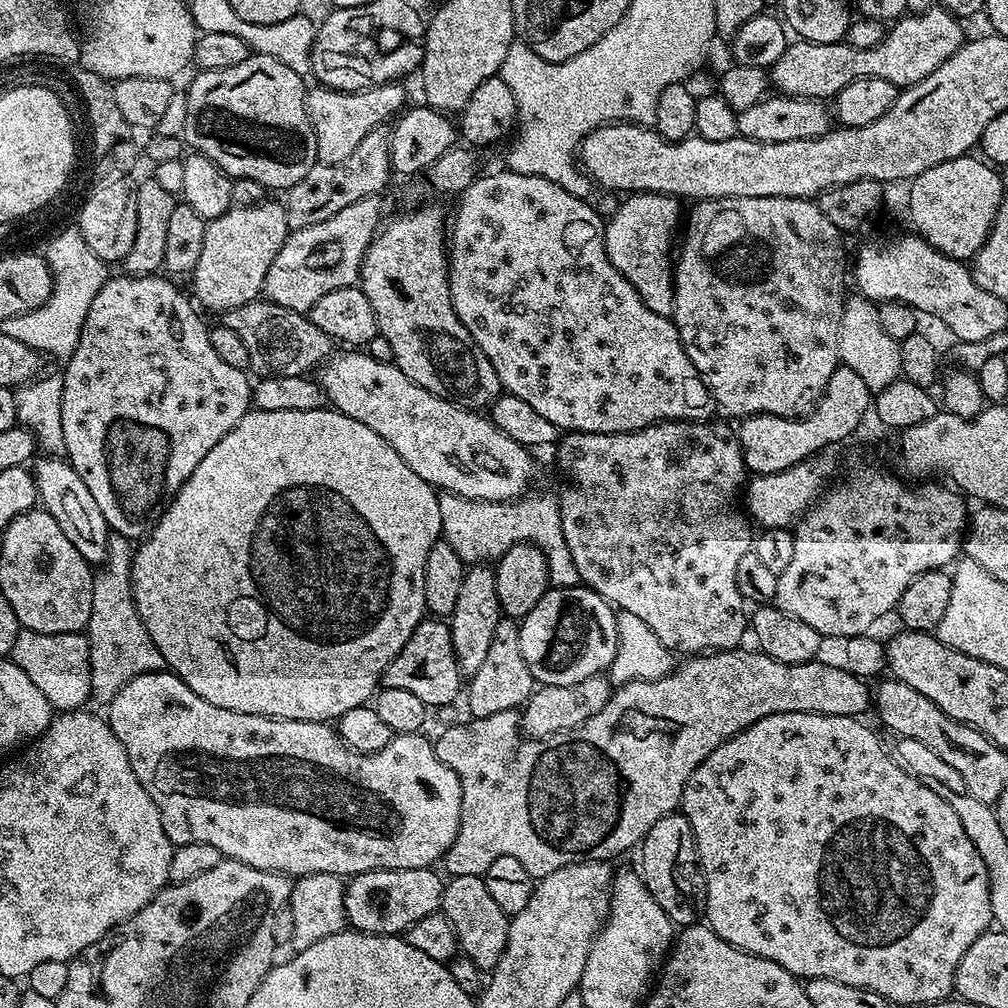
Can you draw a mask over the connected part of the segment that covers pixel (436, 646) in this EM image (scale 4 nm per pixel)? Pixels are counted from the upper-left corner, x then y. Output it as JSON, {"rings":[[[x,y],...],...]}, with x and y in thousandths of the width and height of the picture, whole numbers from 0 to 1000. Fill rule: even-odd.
{"rings":[[[422,613],[407,629],[403,641],[383,661],[379,672],[380,682],[391,685],[407,685],[414,692],[426,700],[447,697],[458,687],[458,668],[450,643],[444,619],[437,613]],[[457,675],[457,679],[456,679]]]}

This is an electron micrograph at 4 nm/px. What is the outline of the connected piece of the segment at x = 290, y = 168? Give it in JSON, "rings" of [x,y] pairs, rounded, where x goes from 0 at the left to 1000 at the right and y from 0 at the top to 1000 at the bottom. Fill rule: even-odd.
{"rings":[[[248,54],[234,65],[223,68],[204,68],[195,70],[190,84],[185,87],[185,125],[181,139],[191,151],[198,151],[208,161],[212,161],[231,179],[248,177],[264,188],[279,187],[285,188],[307,172],[315,161],[313,158],[313,138],[312,125],[304,113],[303,76],[288,69],[276,58]]]}

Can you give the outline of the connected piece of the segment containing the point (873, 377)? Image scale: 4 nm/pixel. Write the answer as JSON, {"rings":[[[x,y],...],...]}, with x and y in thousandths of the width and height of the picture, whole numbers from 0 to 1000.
{"rings":[[[846,292],[837,299],[835,323],[831,327],[831,347],[833,361],[847,367],[847,371],[852,371],[855,379],[859,379],[866,390],[874,389],[883,383],[883,379],[894,376],[892,340],[879,331],[875,319],[871,319],[870,303],[857,294]]]}

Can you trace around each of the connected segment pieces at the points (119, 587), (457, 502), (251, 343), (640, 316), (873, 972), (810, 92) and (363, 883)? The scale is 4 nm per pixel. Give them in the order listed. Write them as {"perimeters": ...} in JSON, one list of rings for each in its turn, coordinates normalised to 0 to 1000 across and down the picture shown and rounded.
{"perimeters":[[[[108,531],[107,555],[94,564],[91,573],[91,608],[85,630],[89,641],[90,693],[96,694],[99,700],[106,700],[113,692],[113,688],[117,688],[117,685],[121,685],[121,681],[125,681],[125,677],[129,677],[129,673],[137,673],[137,669],[145,669],[146,667],[158,667],[164,662],[157,641],[153,641],[149,629],[145,629],[145,621],[137,609],[135,598],[131,592],[132,551],[132,541],[124,532]]],[[[437,488],[437,509],[438,510],[438,535],[460,556],[461,561],[471,562],[481,558],[495,556],[506,542],[511,540],[528,540],[537,544],[544,554],[544,573],[553,583],[570,583],[575,579],[573,565],[569,565],[569,554],[565,554],[565,545],[562,542],[562,534],[558,534],[558,514],[553,493],[528,492],[521,490],[515,496],[497,498],[494,496],[463,496],[451,492],[449,488]]],[[[255,296],[221,311],[220,319],[240,335],[244,347],[248,347],[246,365],[255,374],[301,373],[330,352],[331,339],[319,327],[315,327],[299,310],[288,309],[274,301]]],[[[497,169],[485,175],[473,174],[465,187],[455,191],[456,203],[452,206],[452,215],[446,218],[446,241],[444,248],[444,283],[448,293],[448,303],[466,335],[486,355],[486,363],[490,363],[490,371],[494,371],[496,384],[503,392],[518,395],[542,419],[550,419],[553,427],[565,429],[592,429],[593,431],[609,431],[610,429],[632,429],[646,421],[654,421],[659,417],[688,417],[702,419],[707,416],[708,398],[706,390],[692,371],[688,359],[681,351],[675,338],[670,321],[664,314],[649,312],[641,300],[625,284],[625,280],[610,266],[601,252],[599,239],[599,223],[594,209],[583,203],[582,197],[558,188],[558,185],[550,185],[537,175],[523,175]]],[[[781,706],[780,708],[768,708],[748,716],[738,725],[733,726],[730,730],[725,730],[712,744],[705,746],[697,756],[685,768],[685,772],[679,781],[679,793],[677,795],[677,808],[685,815],[687,826],[690,832],[690,848],[694,850],[694,861],[698,864],[698,878],[700,879],[700,891],[698,892],[697,912],[702,920],[712,927],[724,938],[728,938],[737,944],[748,946],[752,950],[760,950],[764,954],[772,954],[785,968],[791,970],[827,970],[827,974],[839,974],[839,978],[851,978],[855,982],[867,982],[867,986],[875,986],[875,990],[881,992],[882,997],[889,996],[917,996],[924,998],[932,992],[941,991],[945,987],[946,977],[948,974],[948,963],[950,954],[954,954],[954,946],[962,942],[962,935],[969,933],[976,925],[981,924],[985,916],[984,900],[982,899],[982,879],[980,878],[980,864],[978,855],[974,855],[974,847],[958,831],[958,823],[954,823],[954,815],[950,815],[950,808],[927,784],[923,784],[913,774],[909,774],[899,764],[895,764],[889,759],[886,747],[877,743],[877,738],[857,719],[856,713],[847,710],[816,710],[815,708],[804,708],[803,706]]],[[[926,6],[912,15],[898,14],[878,31],[871,46],[863,50],[851,50],[839,42],[827,44],[809,44],[806,41],[790,38],[782,49],[768,62],[764,68],[764,83],[771,92],[779,95],[797,95],[803,99],[820,100],[828,97],[843,81],[851,77],[879,77],[887,81],[891,89],[896,89],[915,81],[942,54],[946,54],[957,43],[956,28],[951,19],[938,8]]],[[[376,861],[370,865],[356,865],[354,869],[348,870],[344,874],[341,883],[341,902],[343,903],[343,914],[354,925],[366,925],[369,929],[397,929],[404,926],[405,921],[411,915],[415,915],[415,911],[423,911],[423,907],[431,907],[437,904],[437,892],[440,886],[441,874],[437,873],[438,866],[429,861]]]]}

